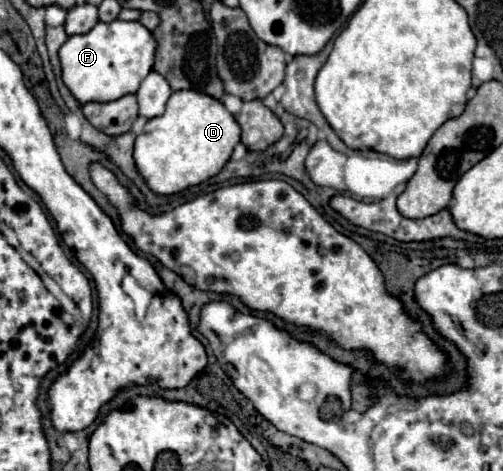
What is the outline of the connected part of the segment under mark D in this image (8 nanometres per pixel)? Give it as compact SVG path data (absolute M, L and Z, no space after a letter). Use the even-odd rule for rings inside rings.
M178 90L166 102L166 112L148 120L144 132L136 136L134 160L138 172L144 176L146 184L158 194L176 194L188 186L196 186L210 176L218 174L230 160L234 146L240 142L240 126L234 116L224 108L224 104L208 94L196 90Z

